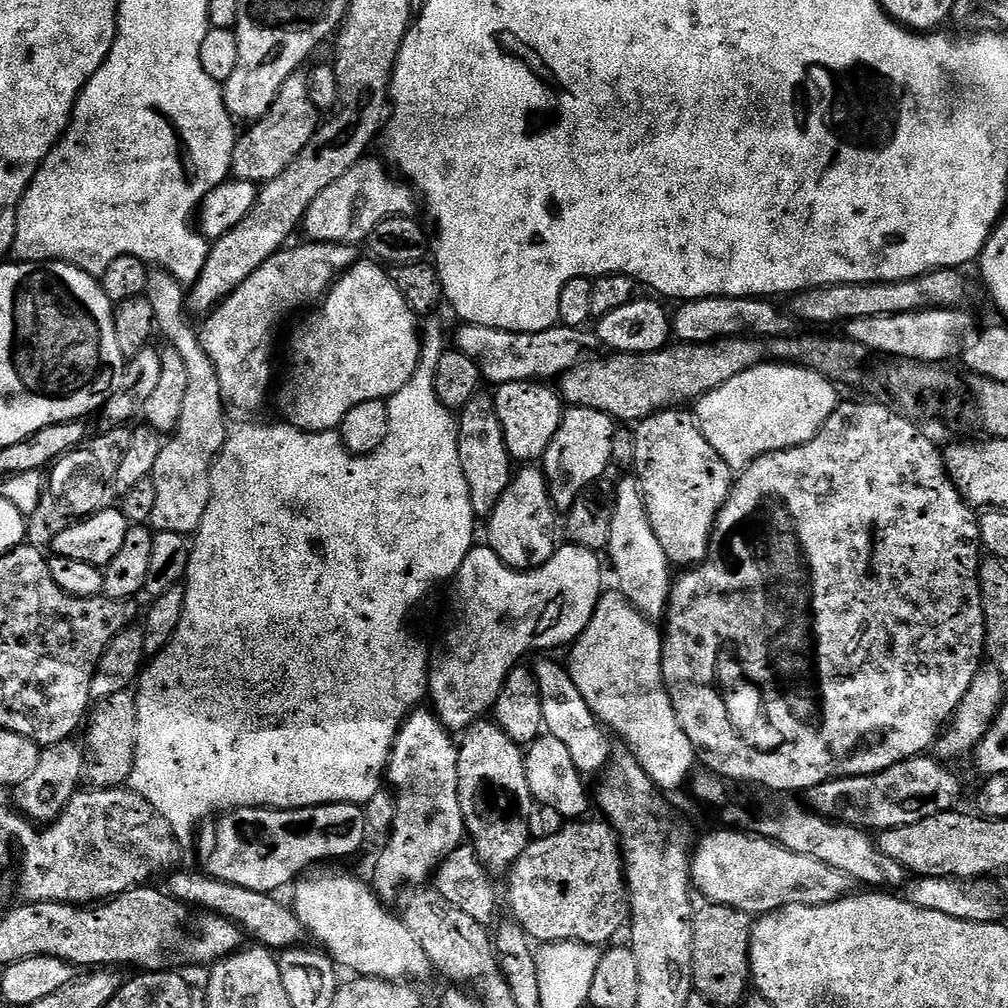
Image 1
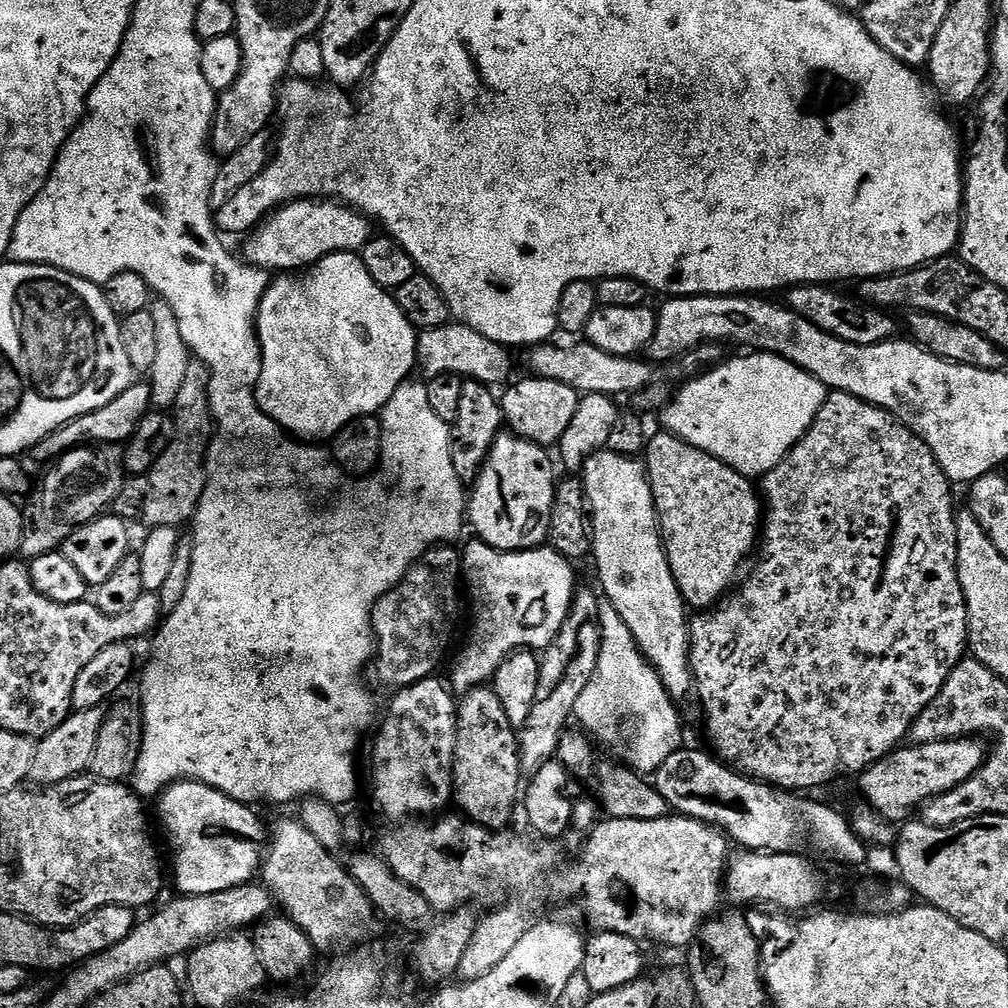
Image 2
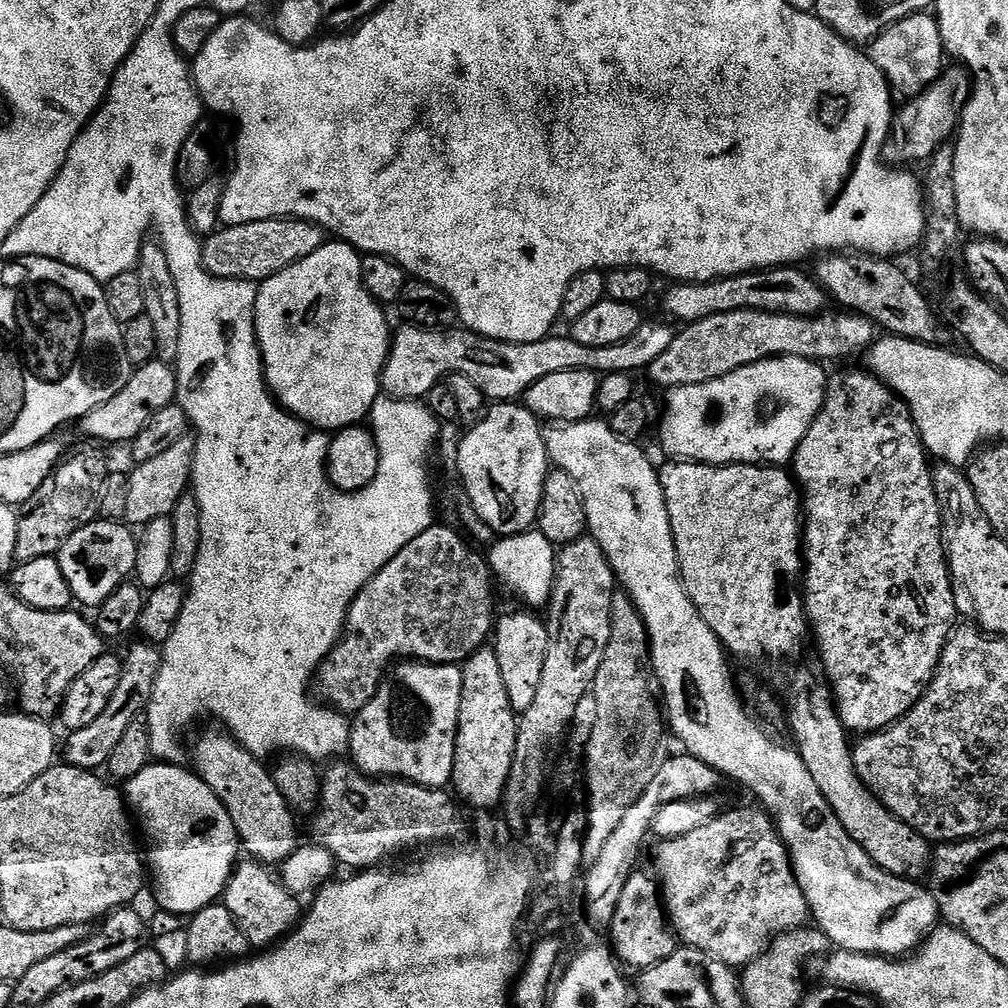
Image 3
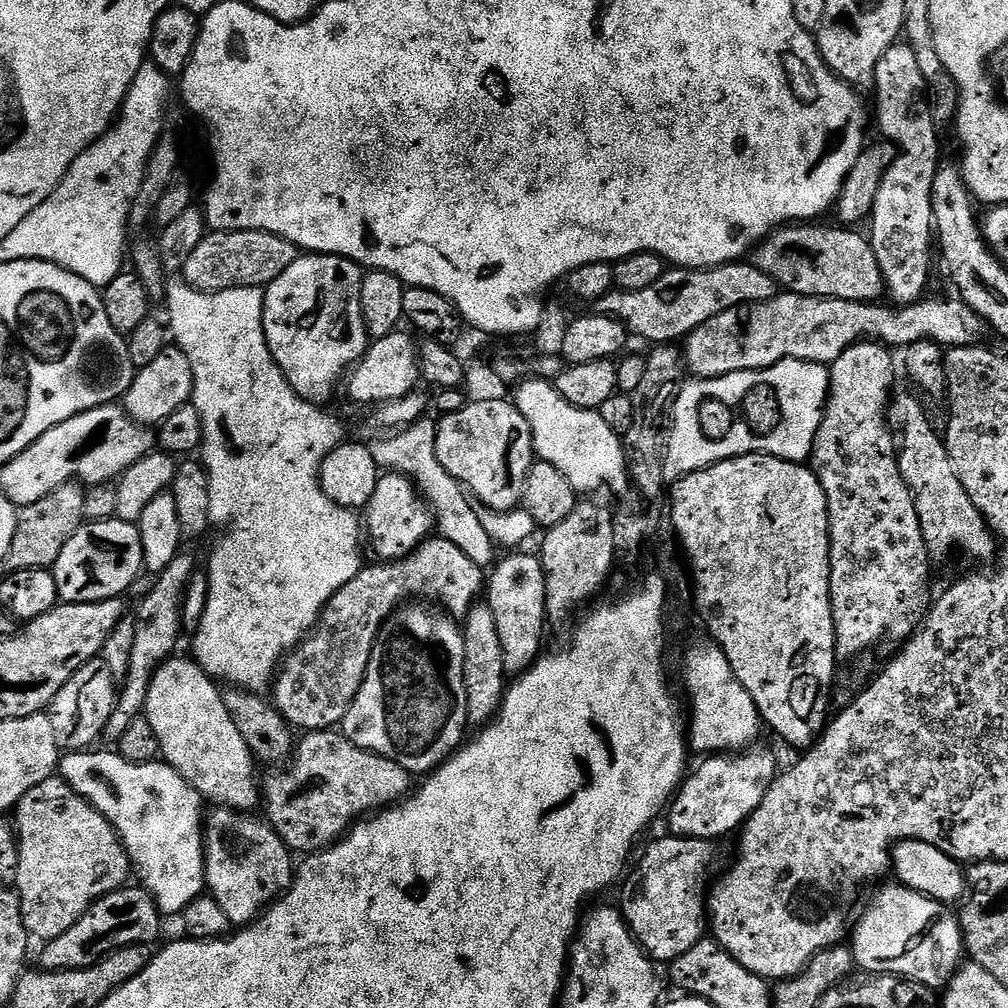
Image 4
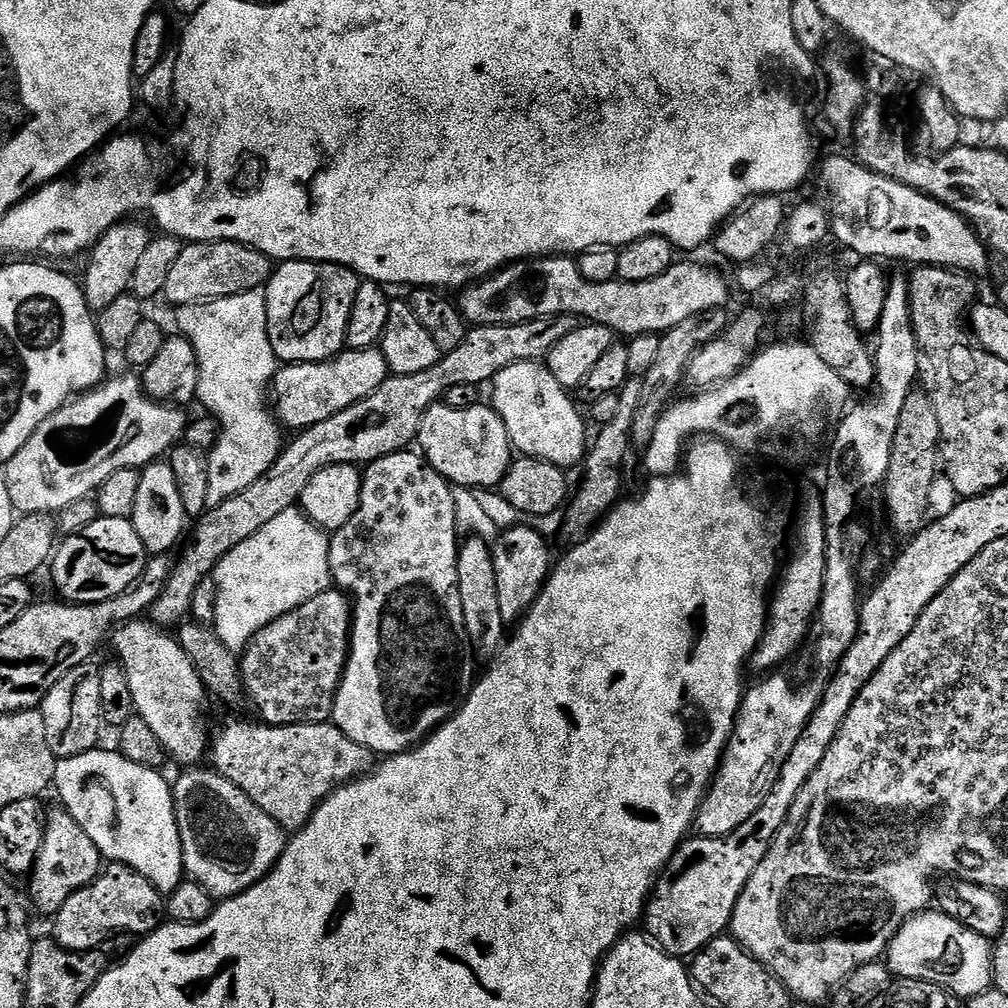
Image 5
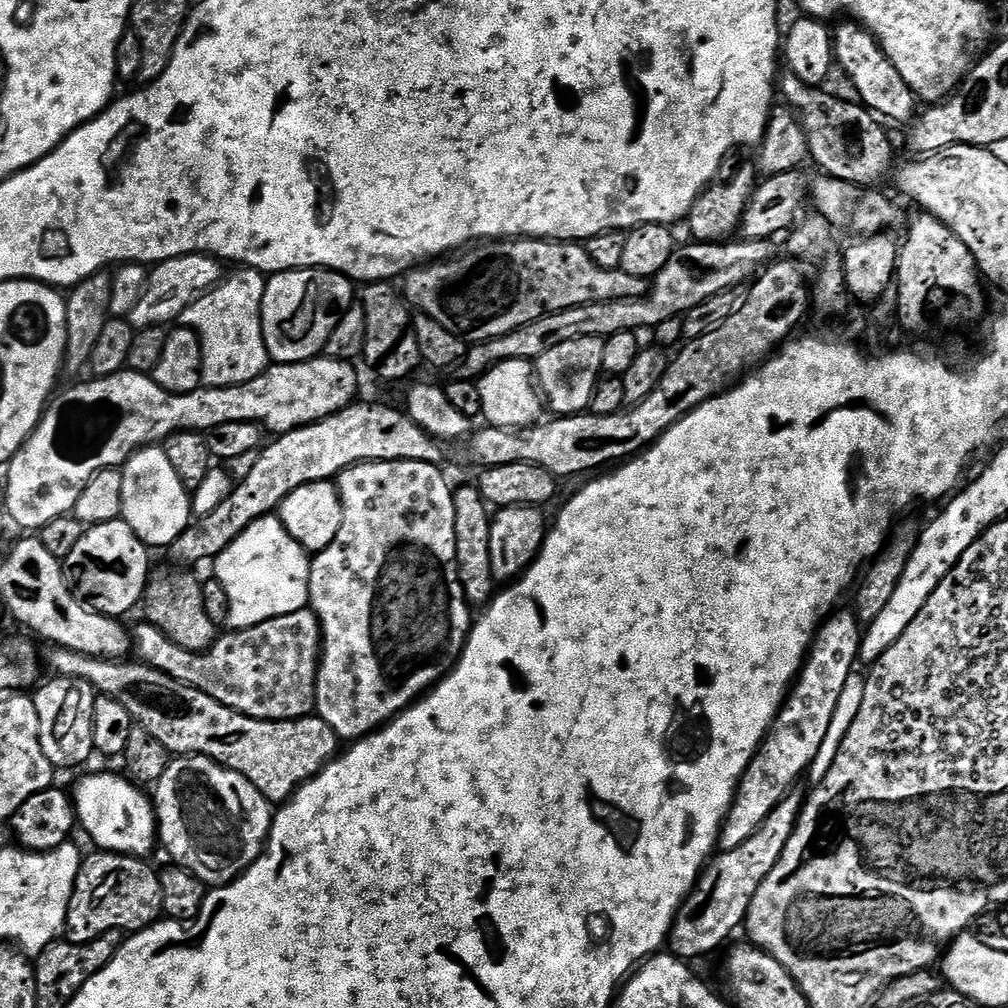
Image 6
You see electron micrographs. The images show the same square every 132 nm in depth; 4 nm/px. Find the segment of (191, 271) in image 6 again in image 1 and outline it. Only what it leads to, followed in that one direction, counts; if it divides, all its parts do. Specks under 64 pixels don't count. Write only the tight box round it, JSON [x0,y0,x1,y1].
[302,158,418,246]

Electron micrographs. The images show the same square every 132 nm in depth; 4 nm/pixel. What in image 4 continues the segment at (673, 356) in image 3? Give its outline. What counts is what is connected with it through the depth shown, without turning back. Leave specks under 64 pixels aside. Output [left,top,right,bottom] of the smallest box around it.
[682,291,986,380]

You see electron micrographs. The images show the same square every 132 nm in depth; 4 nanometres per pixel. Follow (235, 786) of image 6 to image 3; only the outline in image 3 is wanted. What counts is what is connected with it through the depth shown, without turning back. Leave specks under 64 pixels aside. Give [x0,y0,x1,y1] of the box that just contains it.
[222,858,302,950]

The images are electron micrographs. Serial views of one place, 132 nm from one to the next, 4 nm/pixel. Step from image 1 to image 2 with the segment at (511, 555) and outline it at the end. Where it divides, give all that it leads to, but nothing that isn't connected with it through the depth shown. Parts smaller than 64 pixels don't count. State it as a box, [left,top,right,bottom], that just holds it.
[466,430,558,552]

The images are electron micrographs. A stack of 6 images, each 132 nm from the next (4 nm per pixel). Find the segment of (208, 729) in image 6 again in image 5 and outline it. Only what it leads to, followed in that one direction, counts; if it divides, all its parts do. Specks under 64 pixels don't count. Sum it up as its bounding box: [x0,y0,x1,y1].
[210,720,374,833]

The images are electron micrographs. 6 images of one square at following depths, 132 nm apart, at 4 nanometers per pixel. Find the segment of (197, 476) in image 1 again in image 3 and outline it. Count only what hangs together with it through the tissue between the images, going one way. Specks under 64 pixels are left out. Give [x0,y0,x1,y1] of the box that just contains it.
[124,435,195,526]

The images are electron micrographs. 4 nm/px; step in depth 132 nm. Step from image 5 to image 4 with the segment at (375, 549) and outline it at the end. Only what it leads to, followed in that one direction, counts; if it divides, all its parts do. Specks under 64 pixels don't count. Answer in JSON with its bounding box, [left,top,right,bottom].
[342,471,469,774]

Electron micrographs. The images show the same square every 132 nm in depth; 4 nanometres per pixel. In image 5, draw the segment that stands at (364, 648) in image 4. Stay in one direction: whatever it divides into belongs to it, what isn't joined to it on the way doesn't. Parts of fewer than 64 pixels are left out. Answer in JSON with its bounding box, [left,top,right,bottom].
[239,590,352,724]

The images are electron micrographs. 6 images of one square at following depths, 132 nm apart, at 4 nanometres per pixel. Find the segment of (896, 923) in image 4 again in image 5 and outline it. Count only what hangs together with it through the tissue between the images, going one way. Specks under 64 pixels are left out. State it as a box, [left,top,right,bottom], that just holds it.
[886,910,993,1000]

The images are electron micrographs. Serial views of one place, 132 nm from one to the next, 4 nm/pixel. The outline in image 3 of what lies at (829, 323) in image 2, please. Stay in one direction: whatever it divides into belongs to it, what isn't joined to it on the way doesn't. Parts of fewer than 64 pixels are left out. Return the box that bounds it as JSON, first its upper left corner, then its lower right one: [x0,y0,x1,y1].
[664,266,830,326]

